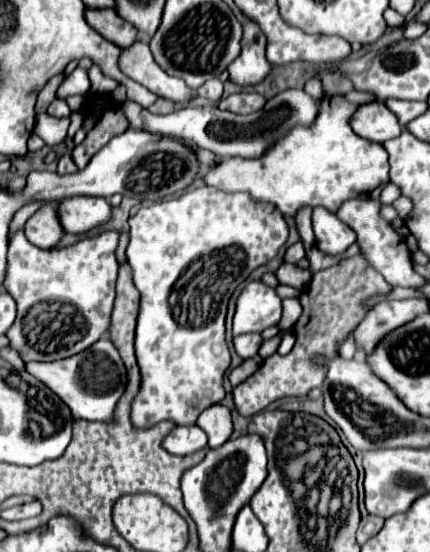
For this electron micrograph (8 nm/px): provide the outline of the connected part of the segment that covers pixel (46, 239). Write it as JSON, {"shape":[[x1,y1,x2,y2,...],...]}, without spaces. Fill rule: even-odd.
{"shape":[[43,204,27,222,25,222,25,236,31,244,51,250,63,236,63,228,57,220,57,212,51,204]]}

